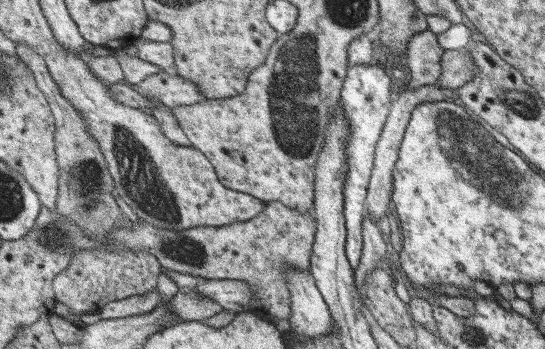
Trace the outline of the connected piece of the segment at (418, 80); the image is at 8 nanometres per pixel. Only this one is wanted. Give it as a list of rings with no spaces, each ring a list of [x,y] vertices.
[[[422,31],[414,33],[406,43],[402,56],[409,74],[408,89],[436,83],[440,74],[442,47],[436,40],[436,33]]]

